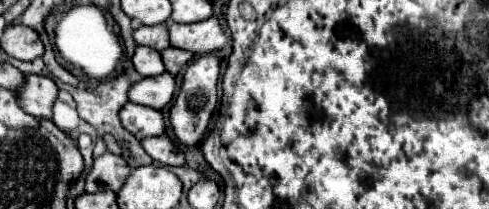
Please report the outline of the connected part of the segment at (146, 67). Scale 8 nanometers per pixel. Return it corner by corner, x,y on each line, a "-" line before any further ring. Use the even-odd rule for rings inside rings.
145,45
137,47
137,51
133,55
133,65
141,77
153,77
153,75
165,73
165,63
161,61
161,53
157,49
151,49

